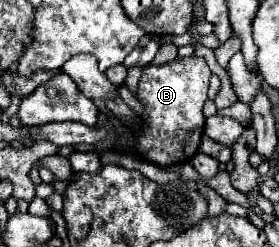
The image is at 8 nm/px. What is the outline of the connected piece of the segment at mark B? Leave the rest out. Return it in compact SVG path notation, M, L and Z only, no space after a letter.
M202 57L174 59L164 65L148 65L142 69L142 77L138 83L138 99L146 109L144 125L134 135L134 151L138 157L156 163L160 167L186 163L198 151L204 115L202 105L208 99L208 83L212 71L208 69Z

